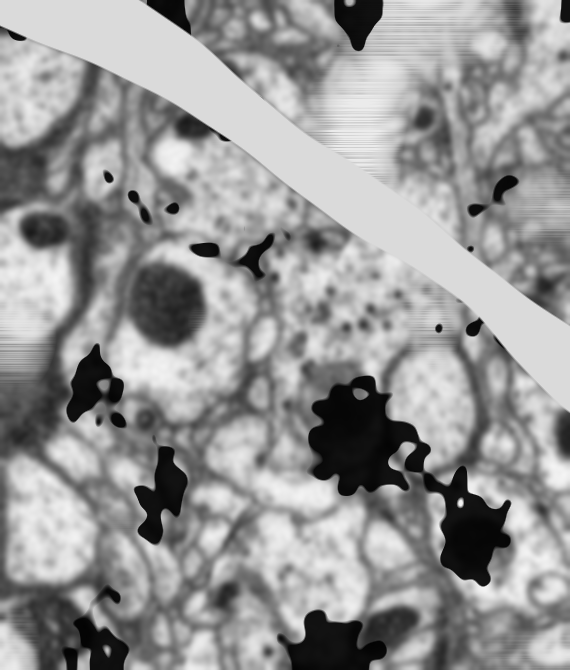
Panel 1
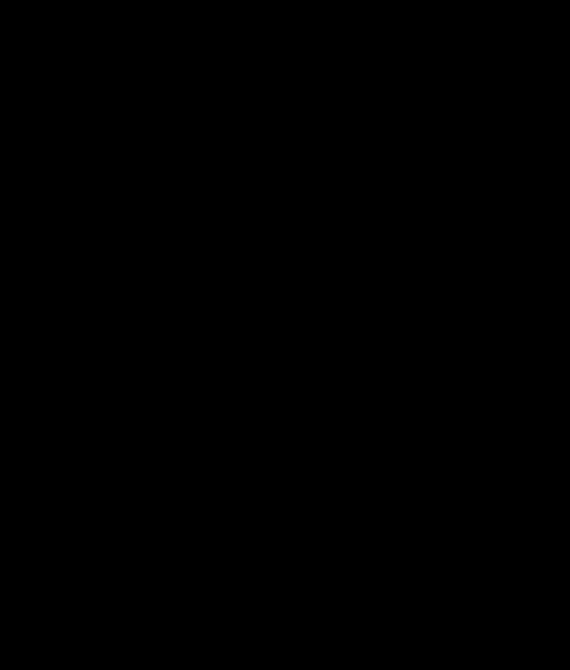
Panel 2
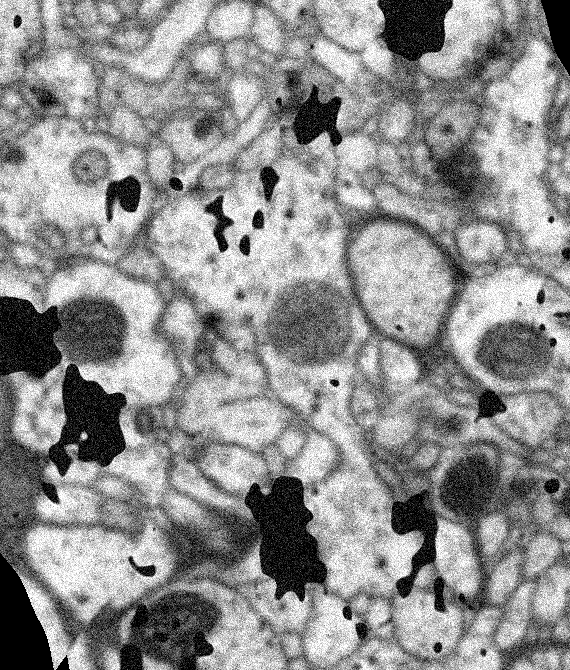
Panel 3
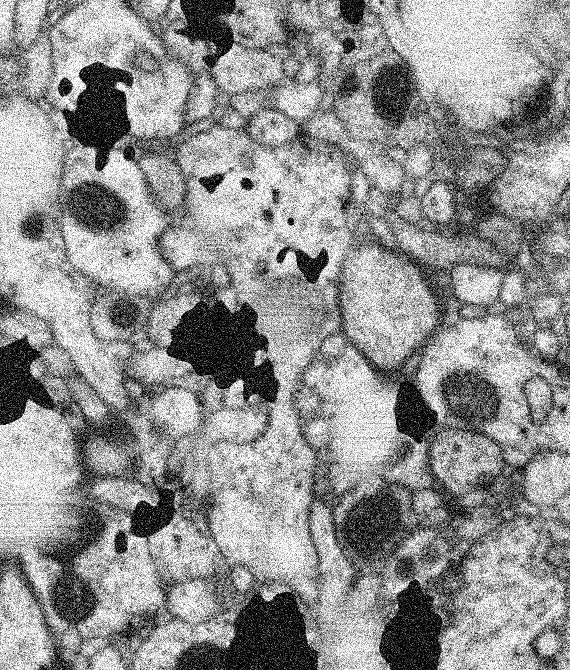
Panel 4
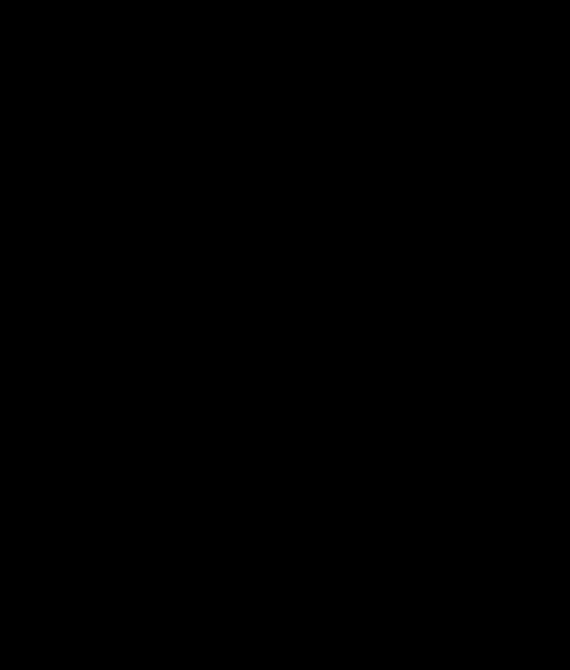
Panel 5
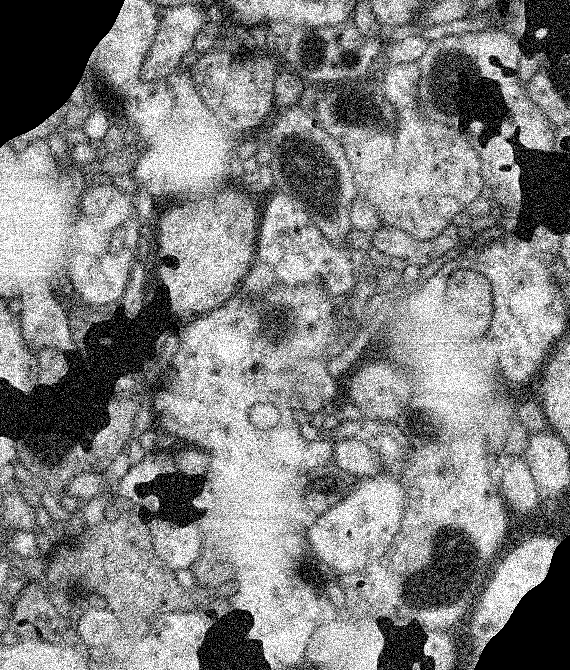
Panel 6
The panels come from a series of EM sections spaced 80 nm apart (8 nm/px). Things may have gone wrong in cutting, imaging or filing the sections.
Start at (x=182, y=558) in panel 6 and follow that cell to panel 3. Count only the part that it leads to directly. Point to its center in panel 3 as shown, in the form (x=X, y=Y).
(x=187, y=137)

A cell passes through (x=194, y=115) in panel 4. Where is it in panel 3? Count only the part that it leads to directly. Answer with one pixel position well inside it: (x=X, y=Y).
(x=160, y=166)

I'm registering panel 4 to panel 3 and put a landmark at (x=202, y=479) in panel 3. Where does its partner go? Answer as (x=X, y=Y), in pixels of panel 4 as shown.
(x=135, y=408)

